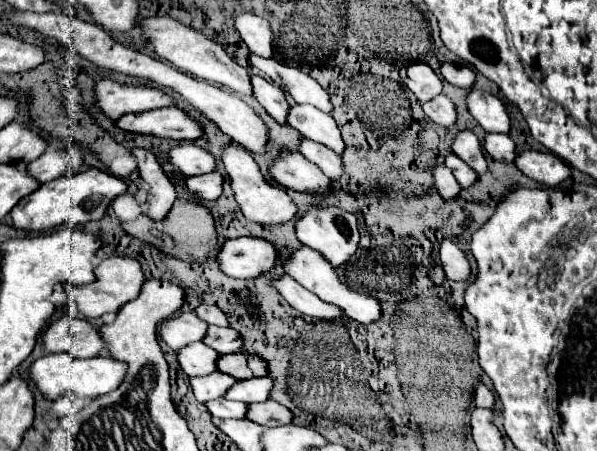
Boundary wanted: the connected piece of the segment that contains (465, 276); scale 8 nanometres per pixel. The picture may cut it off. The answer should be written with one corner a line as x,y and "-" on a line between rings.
443,240
439,256
441,256
441,264
449,280
465,282
471,278
471,264
457,244
453,244
451,240

